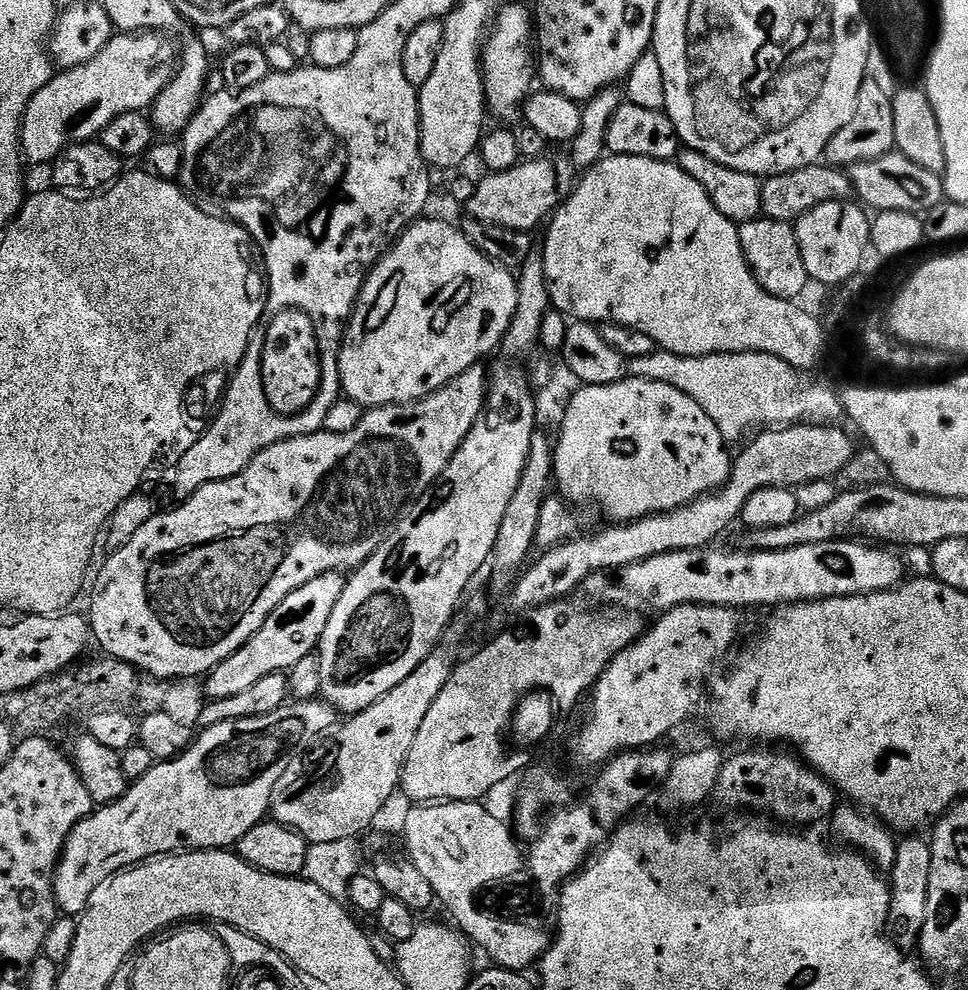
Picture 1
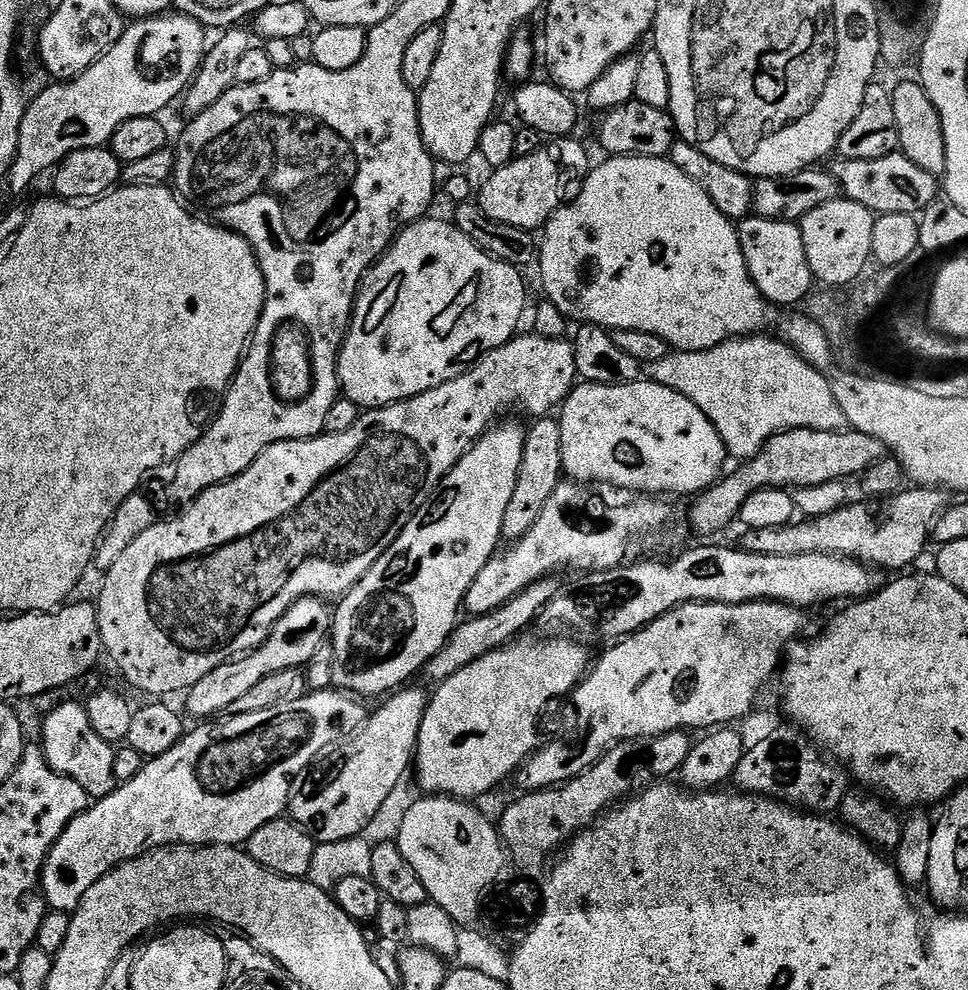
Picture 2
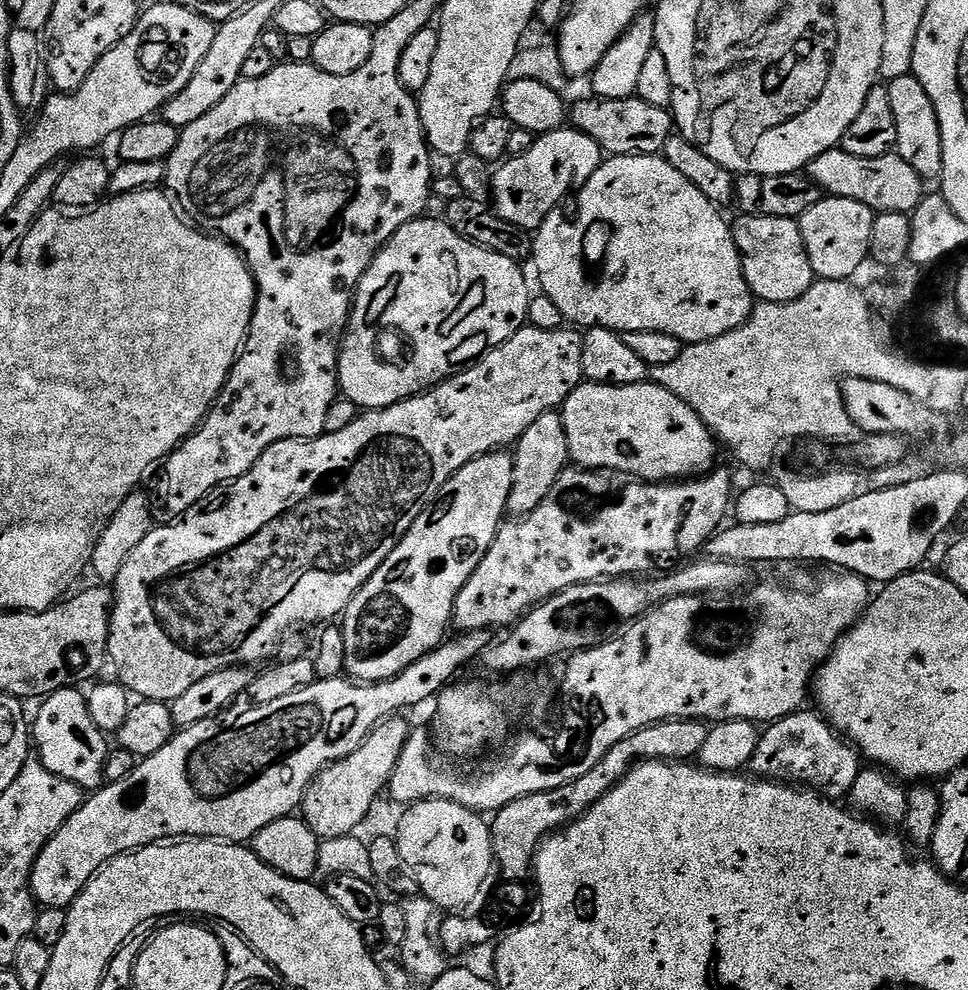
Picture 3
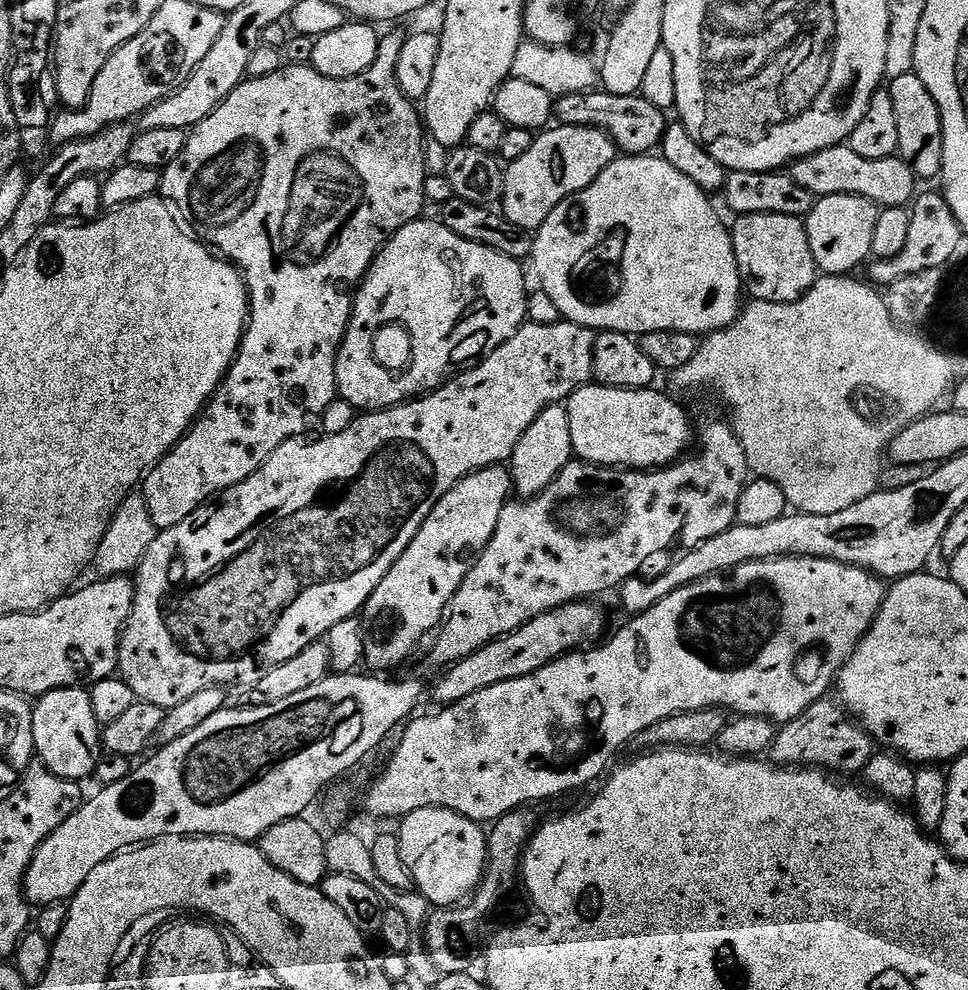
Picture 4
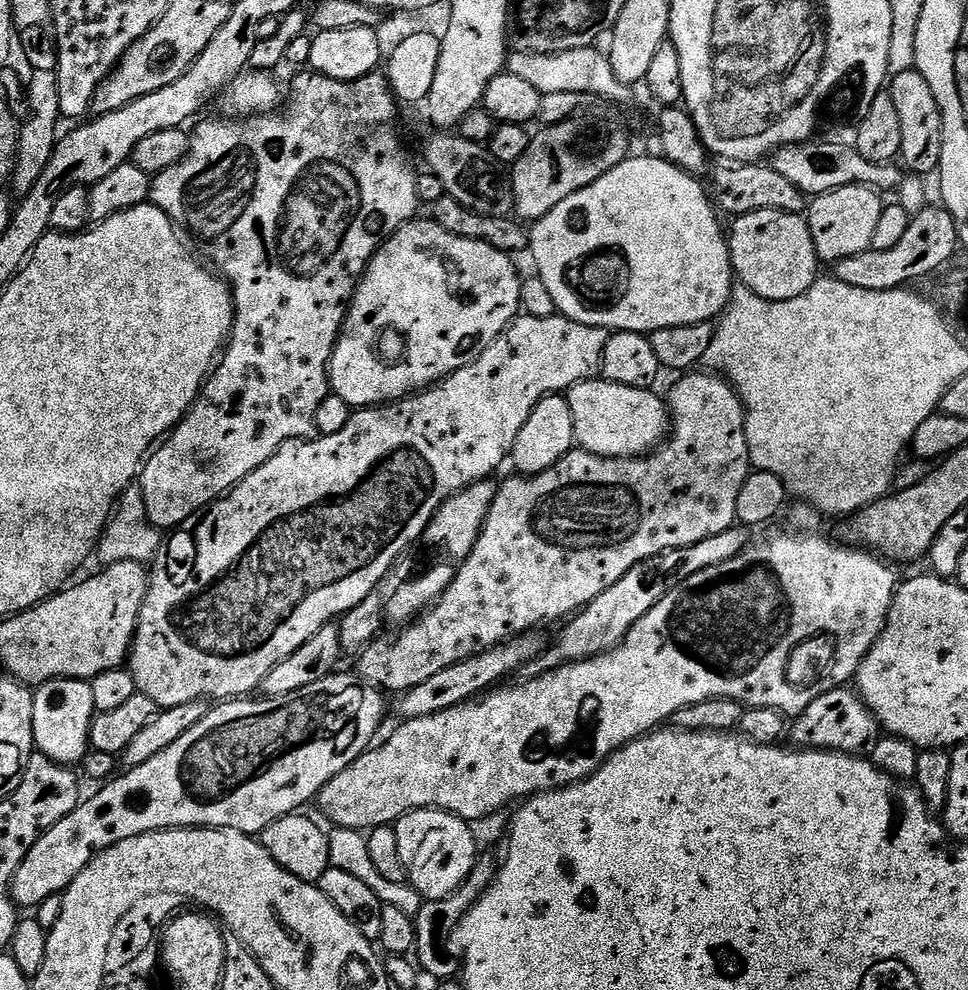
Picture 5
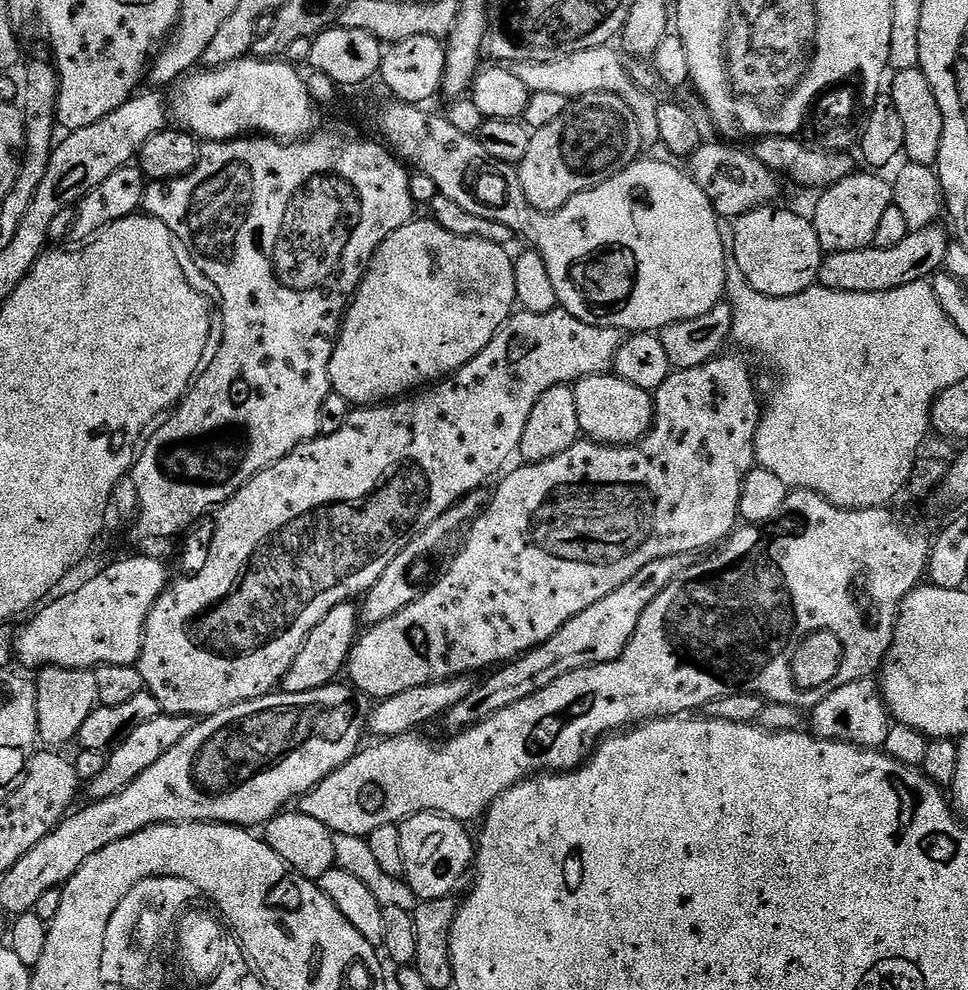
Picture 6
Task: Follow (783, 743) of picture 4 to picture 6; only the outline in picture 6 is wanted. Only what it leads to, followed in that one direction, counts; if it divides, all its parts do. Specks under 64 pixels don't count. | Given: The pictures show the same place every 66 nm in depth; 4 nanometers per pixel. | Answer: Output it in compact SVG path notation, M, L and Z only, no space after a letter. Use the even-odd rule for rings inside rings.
M872 678L855 680L846 686L838 686L833 692L828 691L826 698L822 698L822 702L810 712L811 731L821 740L837 740L859 748L883 749L893 723L884 695L880 693L880 685Z

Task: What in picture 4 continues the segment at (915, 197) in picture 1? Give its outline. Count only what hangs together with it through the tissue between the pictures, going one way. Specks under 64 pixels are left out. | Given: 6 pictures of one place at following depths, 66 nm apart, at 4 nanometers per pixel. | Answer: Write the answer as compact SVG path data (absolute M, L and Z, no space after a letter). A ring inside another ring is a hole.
M847 143L835 144L832 148L803 156L791 165L790 174L794 182L798 182L798 186L806 186L806 190L813 192L817 198L850 193L874 202L880 208L903 208L911 205L918 192L918 177L899 155L890 158L862 158L862 154L854 154Z

